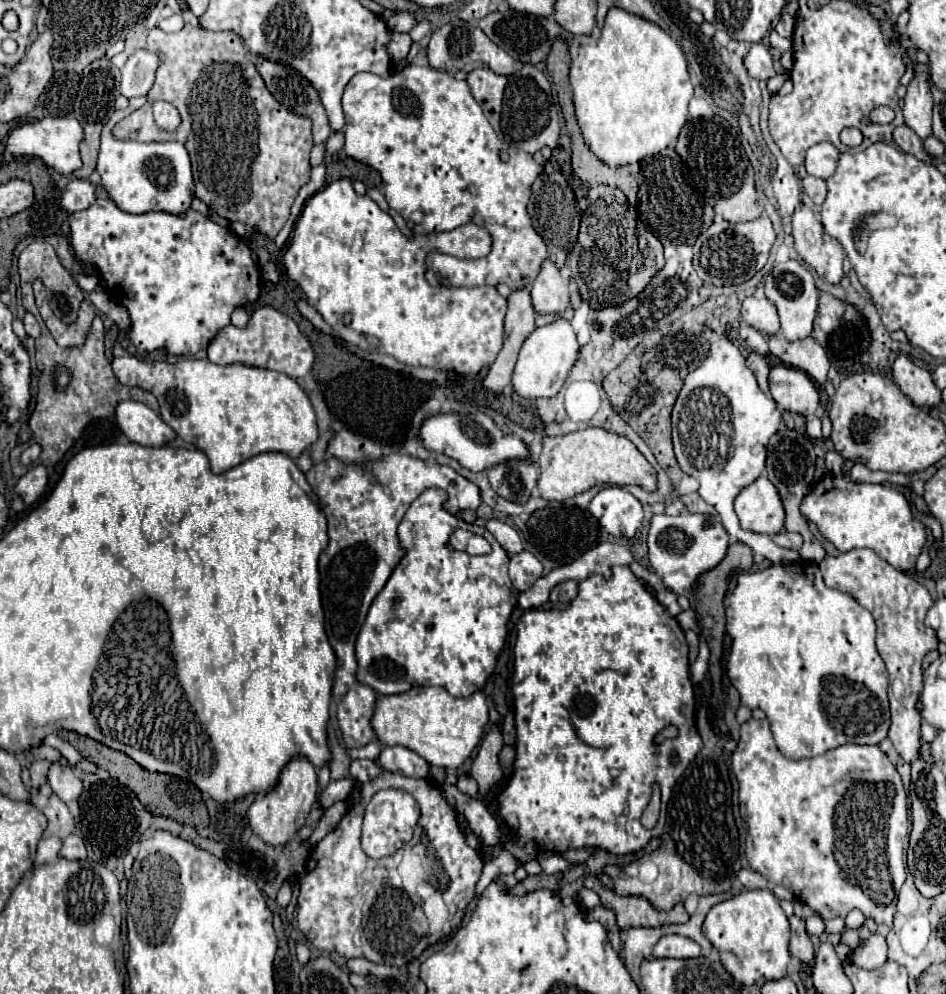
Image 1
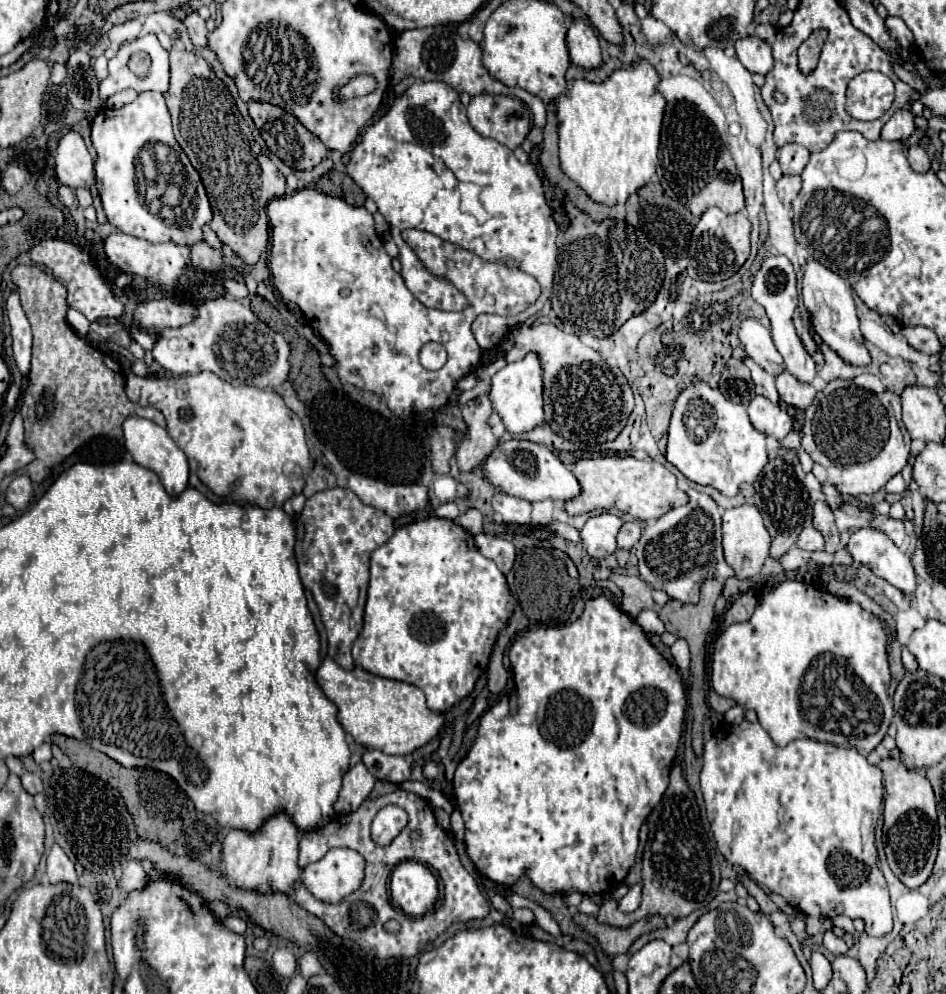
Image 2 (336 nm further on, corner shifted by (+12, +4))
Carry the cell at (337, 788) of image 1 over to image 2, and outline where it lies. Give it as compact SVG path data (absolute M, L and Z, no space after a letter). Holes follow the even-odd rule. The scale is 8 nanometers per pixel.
M358 762L354 768L350 768L346 772L340 796L338 796L336 804L334 804L334 810L338 814L350 814L350 812L358 810L358 806L372 792L374 782L376 782L376 778L372 778L372 774L368 774L366 766L362 762Z

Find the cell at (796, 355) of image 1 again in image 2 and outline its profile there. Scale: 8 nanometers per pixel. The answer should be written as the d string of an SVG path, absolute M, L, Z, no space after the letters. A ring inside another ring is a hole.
M782 372L776 378L776 388L780 392L780 398L796 410L806 410L816 396L814 386L804 386L802 382L796 382L796 378L792 378L792 374L788 372Z

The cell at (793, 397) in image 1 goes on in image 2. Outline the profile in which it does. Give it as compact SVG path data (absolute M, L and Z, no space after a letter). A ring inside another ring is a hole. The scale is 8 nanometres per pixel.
M760 396L750 402L748 416L756 430L776 440L782 440L792 430L792 418L788 416L788 412L780 406L772 406L772 402Z

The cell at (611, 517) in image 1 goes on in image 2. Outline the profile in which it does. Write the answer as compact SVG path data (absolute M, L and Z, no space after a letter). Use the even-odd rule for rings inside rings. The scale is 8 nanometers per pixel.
M608 512L590 518L580 530L582 548L592 558L608 558L616 550L616 534L620 526L622 526L622 520Z

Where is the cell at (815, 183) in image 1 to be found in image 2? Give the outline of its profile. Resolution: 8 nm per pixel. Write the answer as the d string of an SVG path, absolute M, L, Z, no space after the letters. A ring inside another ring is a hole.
M782 176L782 178L776 182L778 198L780 198L784 204L790 204L792 198L796 198L796 194L800 192L800 186L802 186L800 176Z

